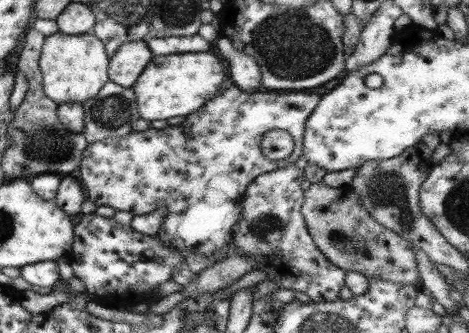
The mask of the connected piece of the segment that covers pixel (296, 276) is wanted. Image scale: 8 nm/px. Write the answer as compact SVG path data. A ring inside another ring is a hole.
M293 163L285 165L283 168L275 169L271 172L264 172L255 176L243 192L243 197L239 200L241 207L241 218L237 220L237 224L231 228L231 244L227 244L221 252L213 254L213 256L201 256L201 254L191 254L187 250L179 252L183 256L185 268L198 273L201 269L213 265L221 259L225 259L231 251L239 251L239 253L249 253L253 259L253 270L263 270L266 279L273 280L277 283L276 288L291 288L307 294L307 298L313 302L331 302L338 297L341 286L344 285L345 271L333 266L314 245L312 238L309 236L304 218L301 216L301 205L303 202L303 190L301 190L301 182L303 182L303 171L295 167Z

